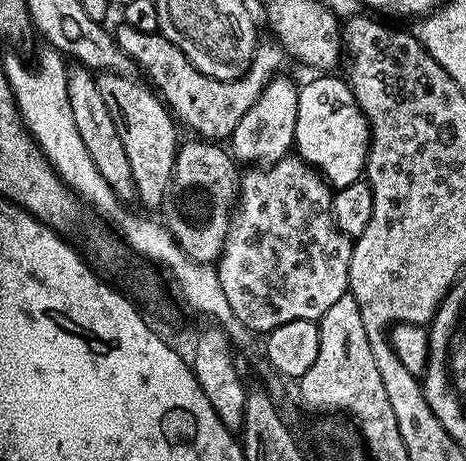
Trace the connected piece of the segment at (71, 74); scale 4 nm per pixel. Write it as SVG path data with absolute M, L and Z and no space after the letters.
M75 66L67 73L67 101L73 110L73 123L77 125L77 134L81 134L81 142L85 144L85 150L89 152L89 158L93 160L103 180L111 186L112 193L116 197L132 195L135 192L135 182L133 180L133 170L129 168L129 157L125 154L125 146L121 146L121 134L117 117L109 103L108 97L98 86L96 79L93 80L92 73L88 69Z

